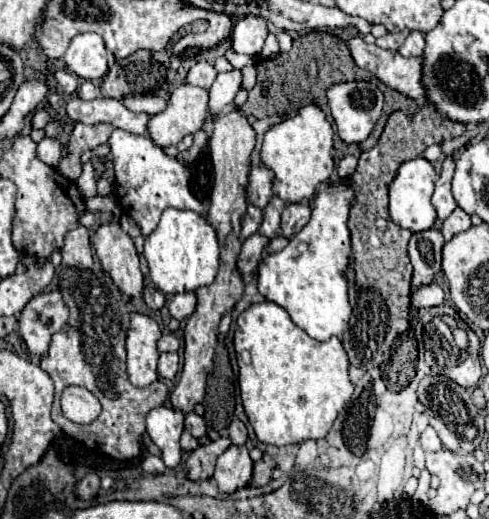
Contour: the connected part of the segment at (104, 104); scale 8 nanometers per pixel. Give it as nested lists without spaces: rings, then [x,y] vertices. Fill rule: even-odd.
[[[74,95],[66,103],[66,115],[74,123],[110,123],[112,127],[130,131],[134,135],[146,135],[146,123],[150,119],[150,115],[146,113],[134,113],[126,109],[118,99],[98,97],[92,101],[84,101],[78,95]]]

